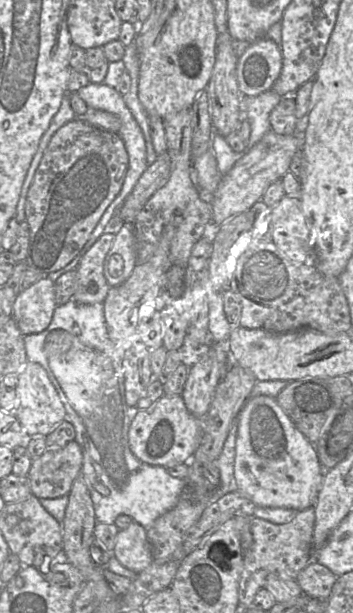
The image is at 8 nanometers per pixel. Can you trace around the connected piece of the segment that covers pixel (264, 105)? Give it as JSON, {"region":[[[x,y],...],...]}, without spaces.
{"region":[[[273,90],[258,96],[241,96],[242,119],[248,119],[249,121],[250,143],[252,146],[271,130],[270,113],[282,98]]]}

